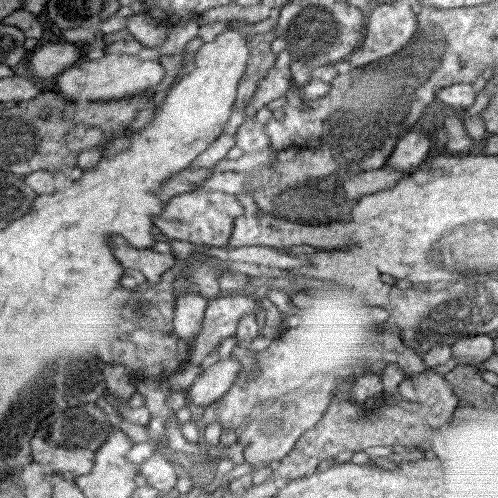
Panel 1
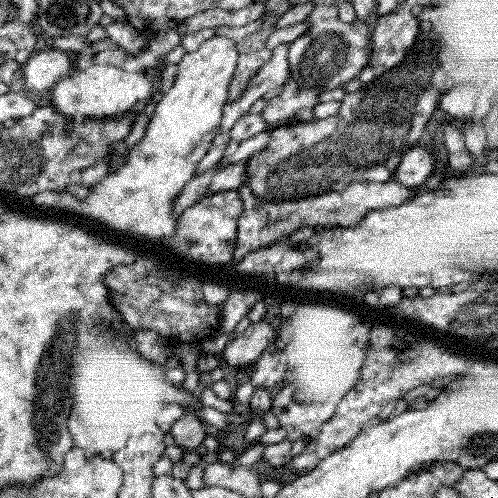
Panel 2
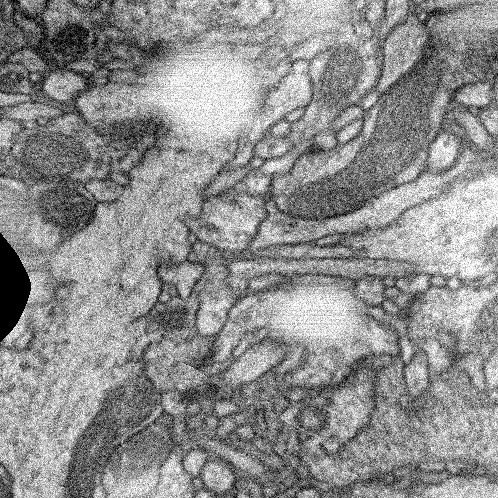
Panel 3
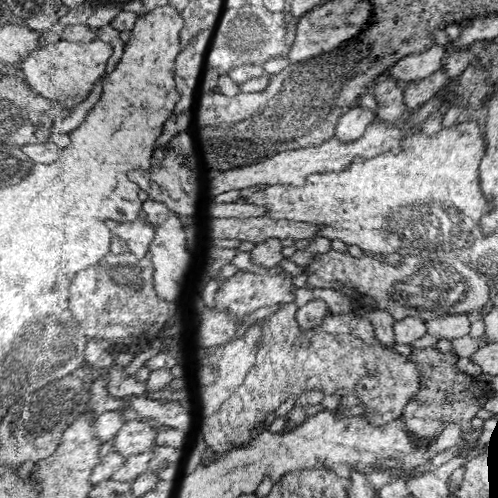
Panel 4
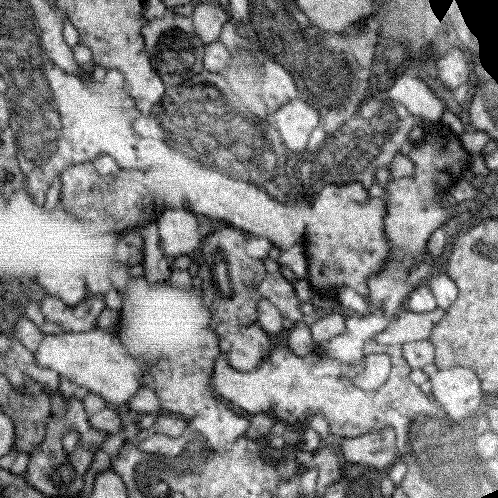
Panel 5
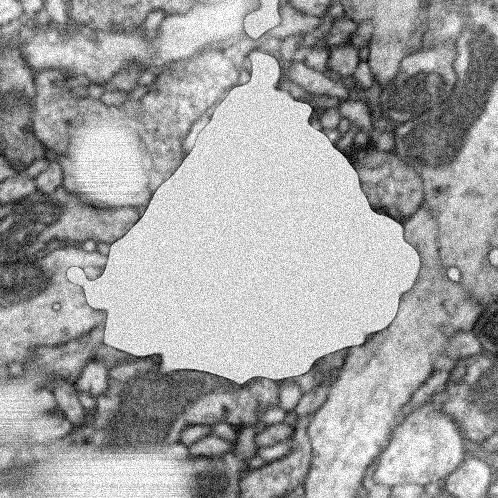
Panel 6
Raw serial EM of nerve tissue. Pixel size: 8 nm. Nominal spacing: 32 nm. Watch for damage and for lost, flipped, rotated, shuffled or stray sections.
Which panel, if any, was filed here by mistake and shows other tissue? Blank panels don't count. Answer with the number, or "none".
5

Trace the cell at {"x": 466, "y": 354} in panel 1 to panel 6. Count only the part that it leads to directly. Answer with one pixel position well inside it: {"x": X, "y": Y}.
{"x": 15, "y": 190}

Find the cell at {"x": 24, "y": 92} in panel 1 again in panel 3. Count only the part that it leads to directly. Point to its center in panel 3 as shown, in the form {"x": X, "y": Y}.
{"x": 28, "y": 111}

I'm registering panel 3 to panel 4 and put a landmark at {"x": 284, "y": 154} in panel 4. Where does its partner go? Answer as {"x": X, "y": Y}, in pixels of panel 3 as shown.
{"x": 382, "y": 195}

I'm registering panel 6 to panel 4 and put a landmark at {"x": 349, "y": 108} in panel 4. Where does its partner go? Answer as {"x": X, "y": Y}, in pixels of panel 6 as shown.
{"x": 101, "y": 395}

